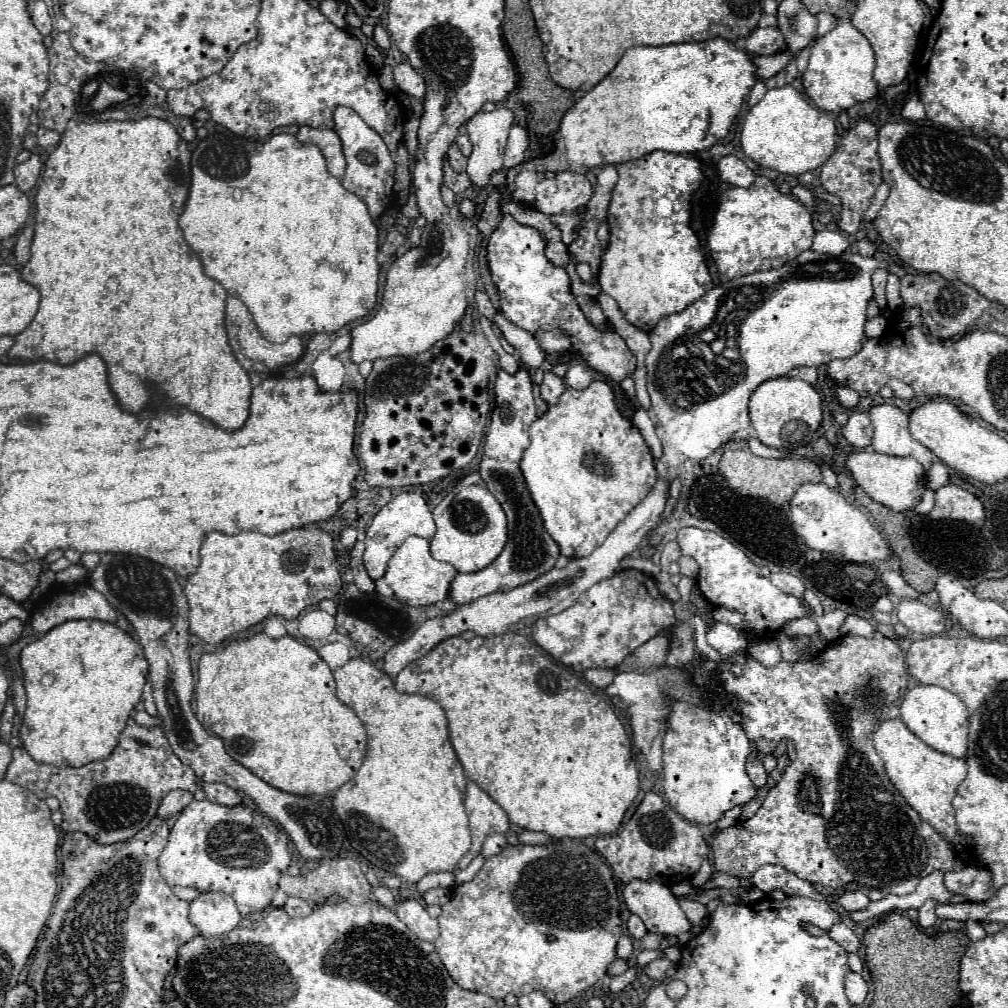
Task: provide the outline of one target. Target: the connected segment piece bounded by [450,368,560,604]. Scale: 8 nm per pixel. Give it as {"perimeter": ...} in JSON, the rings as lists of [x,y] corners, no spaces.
{"perimeter":[[[520,368],[514,376],[510,376],[502,370],[498,370],[494,392],[496,392],[496,408],[492,412],[490,430],[486,436],[484,454],[482,454],[478,472],[480,472],[482,480],[486,482],[488,490],[494,494],[494,498],[504,508],[504,514],[508,518],[508,542],[506,542],[502,554],[490,566],[486,566],[484,570],[472,572],[472,574],[458,574],[452,580],[450,598],[456,604],[468,604],[480,596],[488,596],[498,590],[510,590],[510,588],[522,586],[522,584],[542,576],[544,572],[548,572],[556,564],[556,558],[560,556],[560,548],[552,540],[552,536],[546,532],[542,516],[526,488],[526,480],[520,470],[522,452],[530,446],[528,428],[538,418],[528,372]]]}

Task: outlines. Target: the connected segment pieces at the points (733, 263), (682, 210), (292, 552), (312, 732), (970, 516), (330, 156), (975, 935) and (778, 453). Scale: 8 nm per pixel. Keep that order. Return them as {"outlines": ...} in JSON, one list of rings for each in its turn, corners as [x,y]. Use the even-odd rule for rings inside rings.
{"outlines":[[[[758,176],[750,188],[728,188],[720,196],[707,246],[720,280],[728,282],[758,270],[780,268],[794,260],[798,252],[808,250],[812,246],[812,236],[814,226],[806,206],[790,196],[782,196],[768,178]]],[[[662,150],[616,168],[618,182],[608,208],[610,242],[602,254],[598,284],[618,302],[630,324],[650,334],[662,318],[686,310],[712,288],[700,242],[690,228],[690,202],[684,202],[700,186],[702,170],[696,158]]],[[[296,528],[276,536],[264,536],[260,532],[224,536],[220,532],[212,532],[202,544],[200,558],[200,566],[196,574],[188,576],[184,592],[190,606],[190,632],[212,646],[218,646],[232,634],[242,632],[272,614],[286,620],[296,620],[302,610],[318,604],[324,598],[334,598],[342,588],[342,578],[334,554],[334,540],[320,528]]],[[[264,632],[254,634],[242,642],[228,642],[224,646],[224,650],[216,650],[210,654],[202,654],[200,658],[200,666],[198,666],[198,682],[196,682],[196,694],[194,694],[194,704],[196,704],[196,718],[202,722],[202,726],[210,732],[216,734],[224,740],[226,752],[242,766],[250,768],[250,772],[254,772],[258,778],[262,778],[266,784],[282,790],[282,792],[290,792],[296,796],[326,796],[332,794],[336,788],[340,788],[342,784],[346,784],[360,768],[364,754],[366,754],[366,730],[362,726],[362,722],[358,720],[358,716],[346,708],[334,692],[336,684],[332,678],[332,670],[328,668],[328,664],[316,654],[316,650],[312,650],[310,646],[298,642],[292,636],[284,636],[284,638],[268,638]]],[[[946,484],[936,490],[936,504],[926,514],[932,520],[954,520],[966,522],[972,528],[984,526],[984,506],[968,490],[958,484]]],[[[302,126],[300,132],[296,134],[296,138],[300,142],[310,142],[316,144],[326,162],[328,162],[328,172],[336,178],[342,178],[346,162],[344,162],[344,154],[342,154],[342,142],[338,138],[338,134],[334,130],[328,128],[310,128],[310,126]]],[[[966,920],[964,926],[966,926],[966,930],[968,930],[968,938],[970,938],[970,940],[982,940],[982,938],[986,936],[982,924],[976,922],[976,920]]],[[[748,438],[748,446],[750,446],[750,450],[752,450],[752,454],[756,454],[756,456],[762,456],[762,458],[784,458],[786,456],[786,452],[784,450],[776,450],[776,448],[768,448],[768,446],[764,446],[758,438]]]]}

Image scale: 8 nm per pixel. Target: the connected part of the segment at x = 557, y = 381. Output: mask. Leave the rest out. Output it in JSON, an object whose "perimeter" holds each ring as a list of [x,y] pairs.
{"perimeter":[[[552,370],[544,372],[544,380],[540,384],[540,394],[546,400],[546,404],[556,404],[558,396],[566,390],[564,380],[560,376],[556,376]]]}

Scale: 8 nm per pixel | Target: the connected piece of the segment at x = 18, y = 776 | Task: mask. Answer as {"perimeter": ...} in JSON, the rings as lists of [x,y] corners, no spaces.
{"perimeter":[[[132,718],[120,734],[112,754],[84,766],[52,766],[36,762],[22,746],[14,748],[14,760],[6,780],[28,788],[38,798],[56,796],[64,814],[64,832],[84,832],[98,844],[116,844],[132,838],[148,826],[152,816],[170,790],[196,790],[194,770],[182,764],[162,730],[162,726],[144,728]]]}

